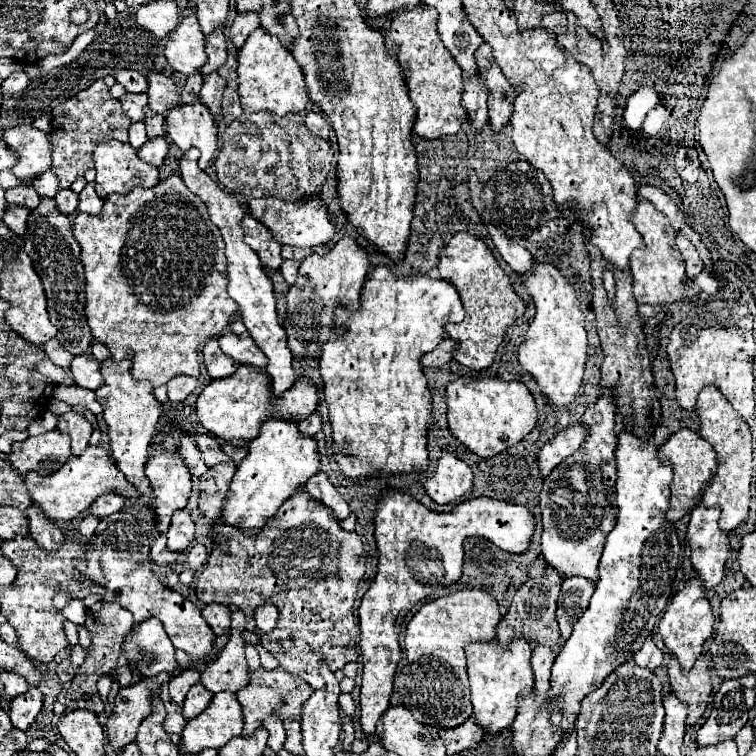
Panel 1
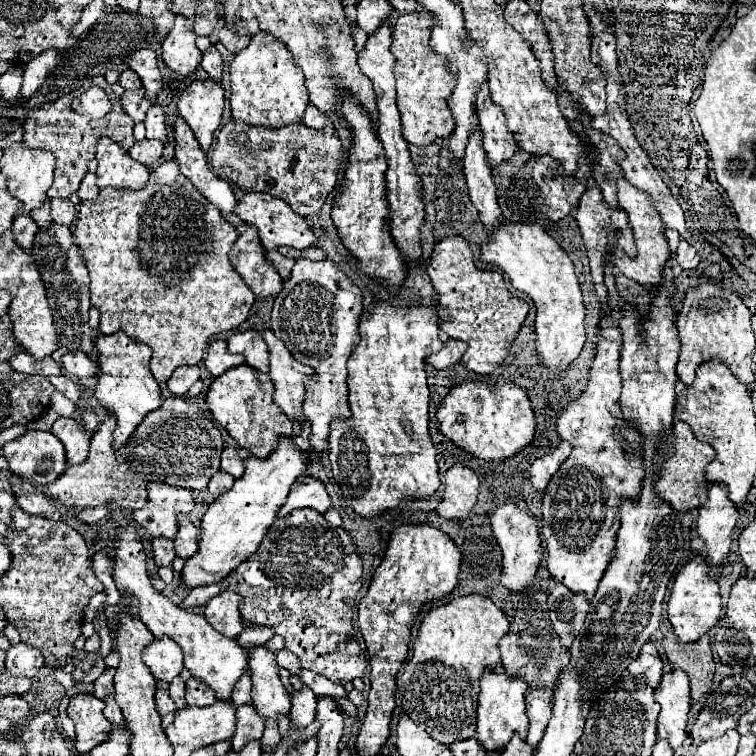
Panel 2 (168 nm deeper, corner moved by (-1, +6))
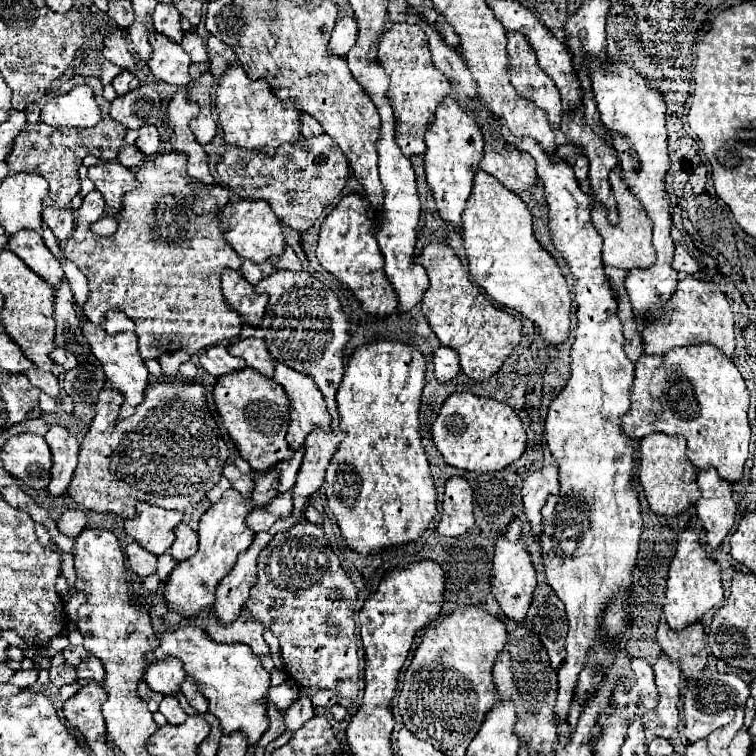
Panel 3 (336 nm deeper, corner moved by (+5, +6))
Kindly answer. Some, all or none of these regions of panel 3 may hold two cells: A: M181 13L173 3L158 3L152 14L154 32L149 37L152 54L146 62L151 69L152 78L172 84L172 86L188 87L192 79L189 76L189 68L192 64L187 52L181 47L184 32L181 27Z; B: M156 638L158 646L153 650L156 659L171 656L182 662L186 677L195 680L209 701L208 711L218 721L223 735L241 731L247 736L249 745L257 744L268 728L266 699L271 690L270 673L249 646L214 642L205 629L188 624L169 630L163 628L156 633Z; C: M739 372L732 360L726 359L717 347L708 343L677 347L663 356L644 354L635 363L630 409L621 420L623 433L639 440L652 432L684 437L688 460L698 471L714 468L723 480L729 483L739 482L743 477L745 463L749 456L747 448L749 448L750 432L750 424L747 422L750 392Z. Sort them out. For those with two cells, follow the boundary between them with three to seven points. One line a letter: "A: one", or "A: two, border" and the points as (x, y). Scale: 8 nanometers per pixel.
A: two, border (154, 31), (159, 31), (179, 43)
B: one
C: one

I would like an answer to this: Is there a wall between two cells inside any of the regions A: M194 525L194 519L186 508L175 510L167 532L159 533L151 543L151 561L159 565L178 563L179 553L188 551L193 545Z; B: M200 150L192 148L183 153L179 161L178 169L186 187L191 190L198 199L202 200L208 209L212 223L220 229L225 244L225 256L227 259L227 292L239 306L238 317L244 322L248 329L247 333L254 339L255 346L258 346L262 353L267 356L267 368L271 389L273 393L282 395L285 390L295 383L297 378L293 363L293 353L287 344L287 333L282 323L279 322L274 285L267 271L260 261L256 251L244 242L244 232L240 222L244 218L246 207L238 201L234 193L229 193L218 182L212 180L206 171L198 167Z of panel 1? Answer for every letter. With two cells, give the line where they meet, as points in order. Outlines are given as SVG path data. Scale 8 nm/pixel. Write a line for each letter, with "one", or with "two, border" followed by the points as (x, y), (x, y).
A: two, border (165, 533), (166, 547), (178, 553)
B: one

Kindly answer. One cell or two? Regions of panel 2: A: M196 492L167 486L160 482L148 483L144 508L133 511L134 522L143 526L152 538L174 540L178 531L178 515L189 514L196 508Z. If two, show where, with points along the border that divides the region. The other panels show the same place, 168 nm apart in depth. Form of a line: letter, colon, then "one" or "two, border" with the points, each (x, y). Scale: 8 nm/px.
A: one

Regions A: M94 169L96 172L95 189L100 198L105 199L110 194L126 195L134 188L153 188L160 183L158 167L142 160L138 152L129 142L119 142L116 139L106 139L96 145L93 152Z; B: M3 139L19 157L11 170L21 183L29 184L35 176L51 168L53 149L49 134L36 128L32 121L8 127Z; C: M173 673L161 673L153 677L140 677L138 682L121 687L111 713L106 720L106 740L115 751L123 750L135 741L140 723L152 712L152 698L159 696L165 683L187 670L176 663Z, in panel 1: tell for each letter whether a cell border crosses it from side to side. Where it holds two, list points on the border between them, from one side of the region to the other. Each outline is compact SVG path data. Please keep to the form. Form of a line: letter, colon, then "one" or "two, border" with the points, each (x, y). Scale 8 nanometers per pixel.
A: one
B: one
C: one

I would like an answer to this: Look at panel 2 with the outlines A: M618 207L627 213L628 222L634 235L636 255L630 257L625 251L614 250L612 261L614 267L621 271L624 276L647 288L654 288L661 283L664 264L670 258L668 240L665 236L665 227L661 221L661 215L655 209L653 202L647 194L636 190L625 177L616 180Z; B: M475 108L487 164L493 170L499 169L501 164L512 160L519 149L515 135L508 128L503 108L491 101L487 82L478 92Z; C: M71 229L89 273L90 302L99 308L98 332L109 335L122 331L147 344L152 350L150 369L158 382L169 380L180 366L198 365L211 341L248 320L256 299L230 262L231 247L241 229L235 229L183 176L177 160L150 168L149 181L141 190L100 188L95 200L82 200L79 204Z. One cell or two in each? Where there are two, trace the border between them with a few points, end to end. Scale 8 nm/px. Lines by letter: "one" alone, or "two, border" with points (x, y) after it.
A: one
B: one
C: one

